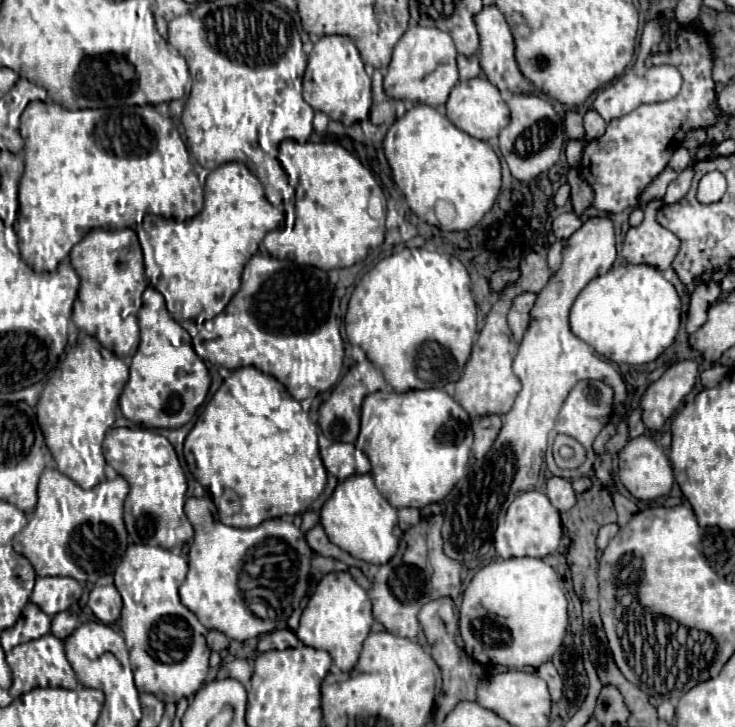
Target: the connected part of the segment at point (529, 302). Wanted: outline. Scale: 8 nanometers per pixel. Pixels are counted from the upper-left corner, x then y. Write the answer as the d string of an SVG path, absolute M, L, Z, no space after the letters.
M529 291L521 293L513 299L513 305L509 309L507 319L509 319L509 327L511 327L517 343L523 339L523 335L531 323L531 307L535 305L535 299L537 299L537 295L529 293Z

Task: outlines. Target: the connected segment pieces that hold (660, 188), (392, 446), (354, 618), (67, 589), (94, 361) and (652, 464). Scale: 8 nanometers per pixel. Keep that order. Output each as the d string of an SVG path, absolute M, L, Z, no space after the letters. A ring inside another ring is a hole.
M665 167L661 175L657 175L647 187L645 191L641 191L639 195L639 207L645 207L649 201L653 199L663 199L665 197L665 191L667 191L667 185L677 177L675 171L671 171L671 167Z
M441 389L403 393L377 391L363 401L356 442L371 461L371 475L379 493L397 509L423 509L425 505L441 501L467 473L473 431L467 411ZM373 415L377 421L375 435L371 423L367 423Z
M341 571L341 573L329 573L321 579L319 587L316 587L310 596L307 607L301 615L299 629L295 633L305 645L325 649L341 671L351 671L351 667L355 667L359 659L361 645L369 635L371 625L373 625L371 599L353 579L349 579L347 571ZM335 607L339 607L339 611Z
M37 577L35 581L35 589L33 589L33 595L31 595L31 601L47 615L55 615L59 611L65 611L71 603L79 601L81 597L81 585L71 579L71 577Z
M79 329L77 343L68 350L57 368L52 371L45 384L45 389L39 397L37 403L37 419L39 419L39 427L43 433L45 443L57 463L57 469L67 475L69 479L73 479L79 487L83 489L91 489L97 483L101 483L105 479L105 459L103 459L103 437L105 431L113 425L115 421L115 409L119 403L119 395L125 387L125 383L129 379L129 367L113 352L107 351L101 347L101 343L87 331Z
M647 435L631 439L621 451L619 451L619 479L627 487L627 491L641 499L641 501L653 501L661 495L669 495L673 487L673 469L669 465L669 459L665 457L663 449Z

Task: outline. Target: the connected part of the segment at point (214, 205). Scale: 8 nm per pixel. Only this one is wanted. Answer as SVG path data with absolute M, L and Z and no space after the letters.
M223 163L207 175L207 183L204 184L203 211L199 215L183 223L175 223L173 219L159 219L161 223L155 225L157 235L144 232L141 225L136 229L138 240L143 241L145 275L151 287L165 297L167 311L177 323L195 319L201 313L213 319L225 309L229 299L239 291L243 267L257 253L265 233L276 229L283 219L283 212L267 201L261 181L245 167L245 163Z

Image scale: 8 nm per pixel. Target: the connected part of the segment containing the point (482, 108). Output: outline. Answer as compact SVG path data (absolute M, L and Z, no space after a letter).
M475 77L469 81L459 81L451 89L451 95L447 99L447 119L451 119L451 123L455 123L455 127L469 133L471 137L489 141L489 139L497 137L503 127L507 127L509 107L493 83L489 83L487 79Z

